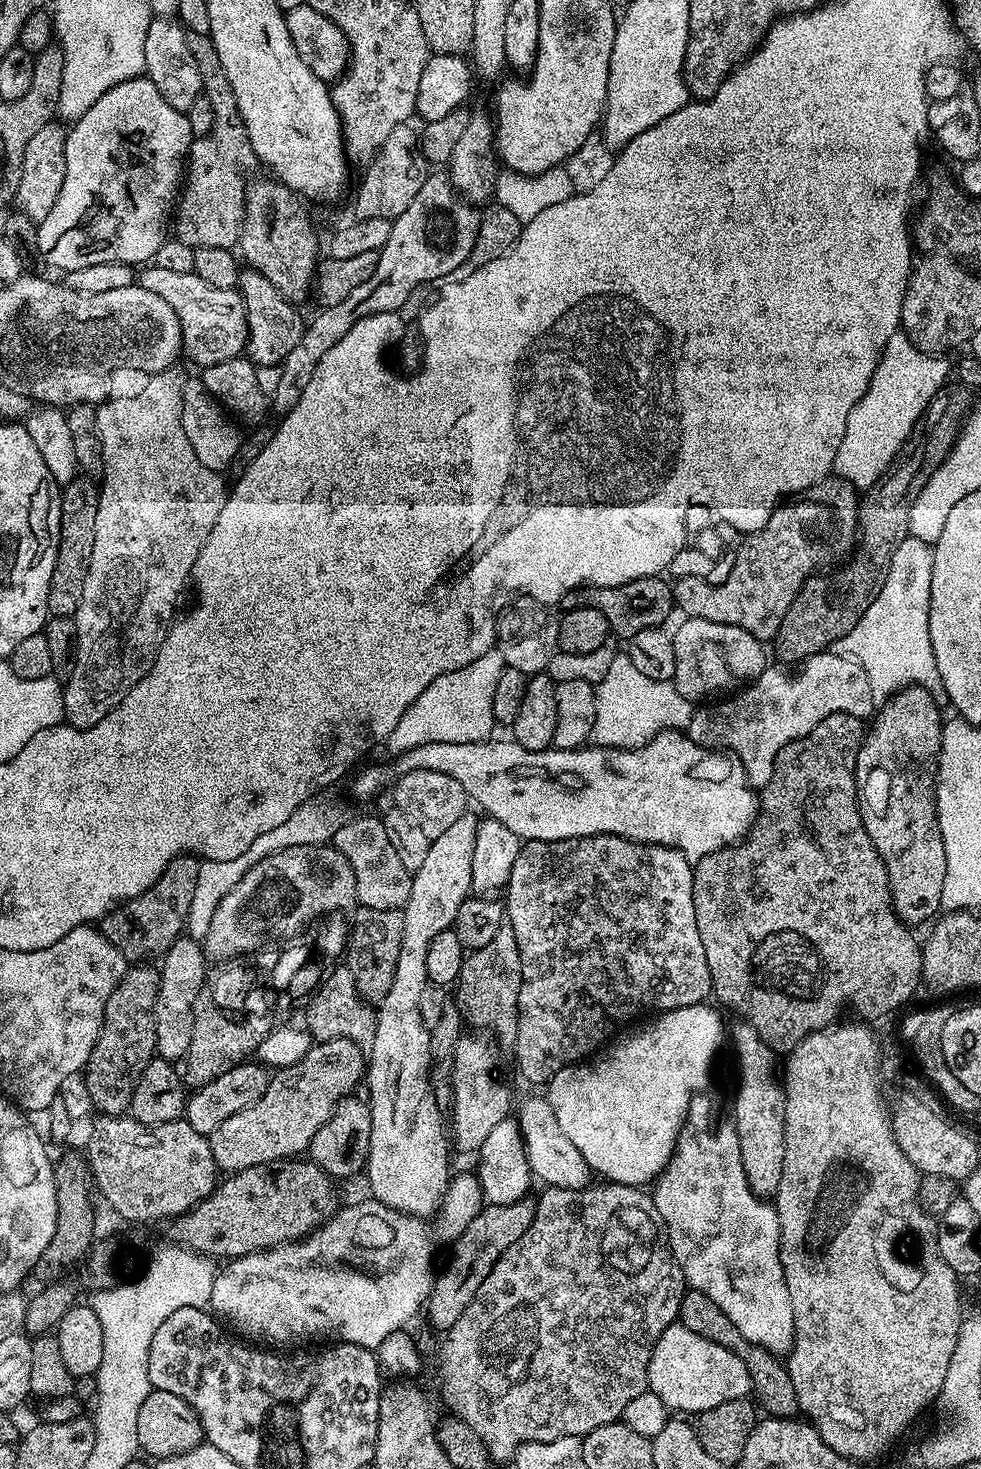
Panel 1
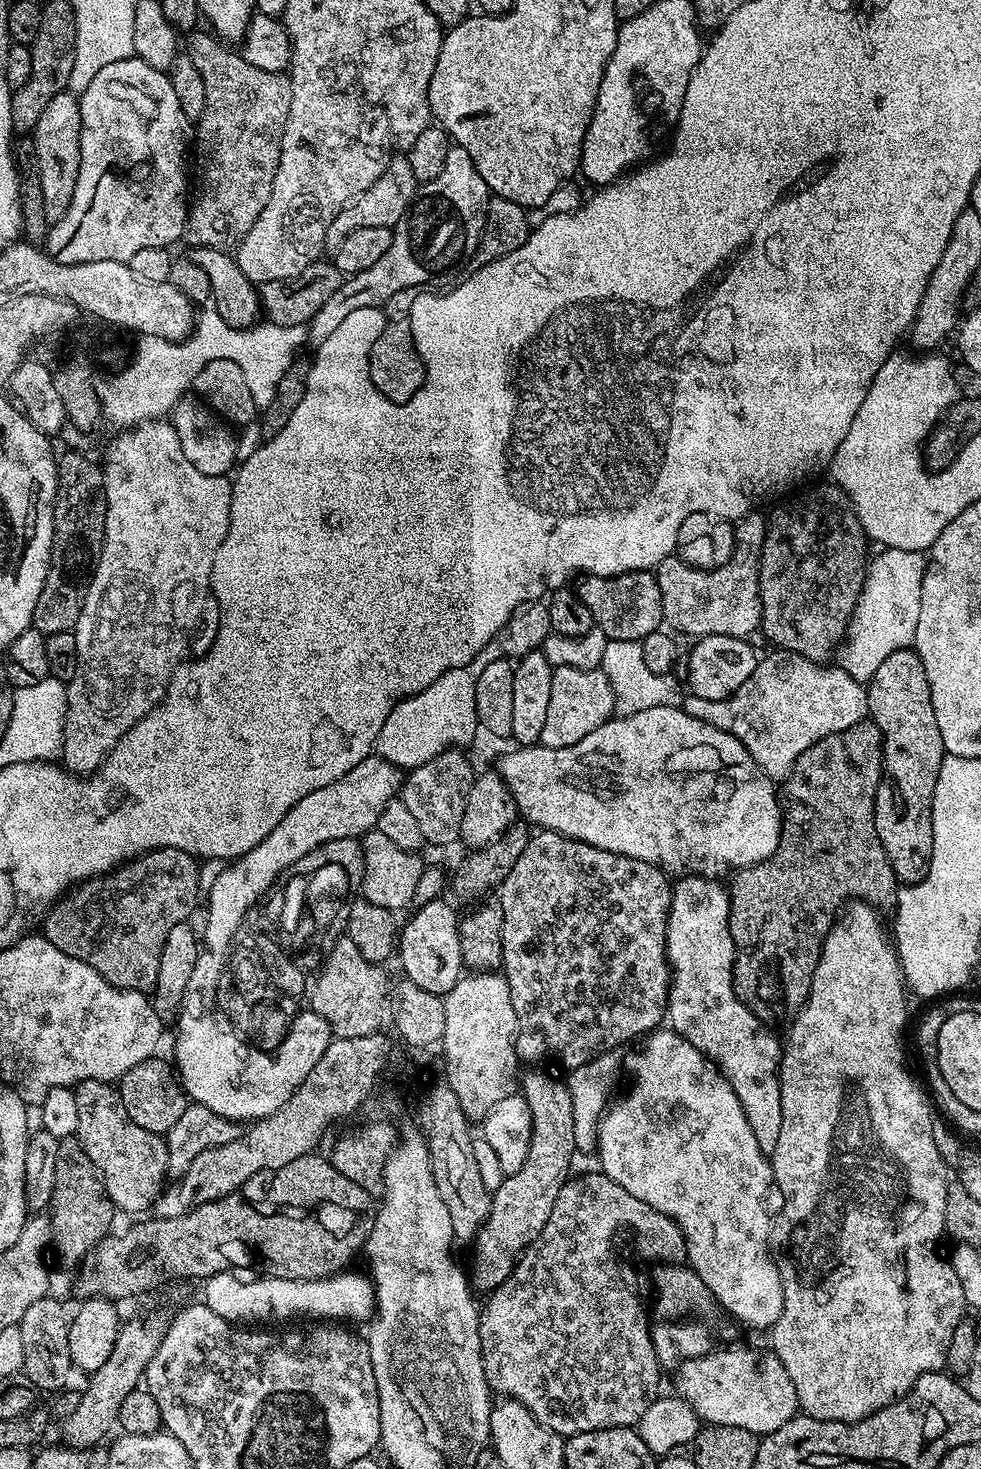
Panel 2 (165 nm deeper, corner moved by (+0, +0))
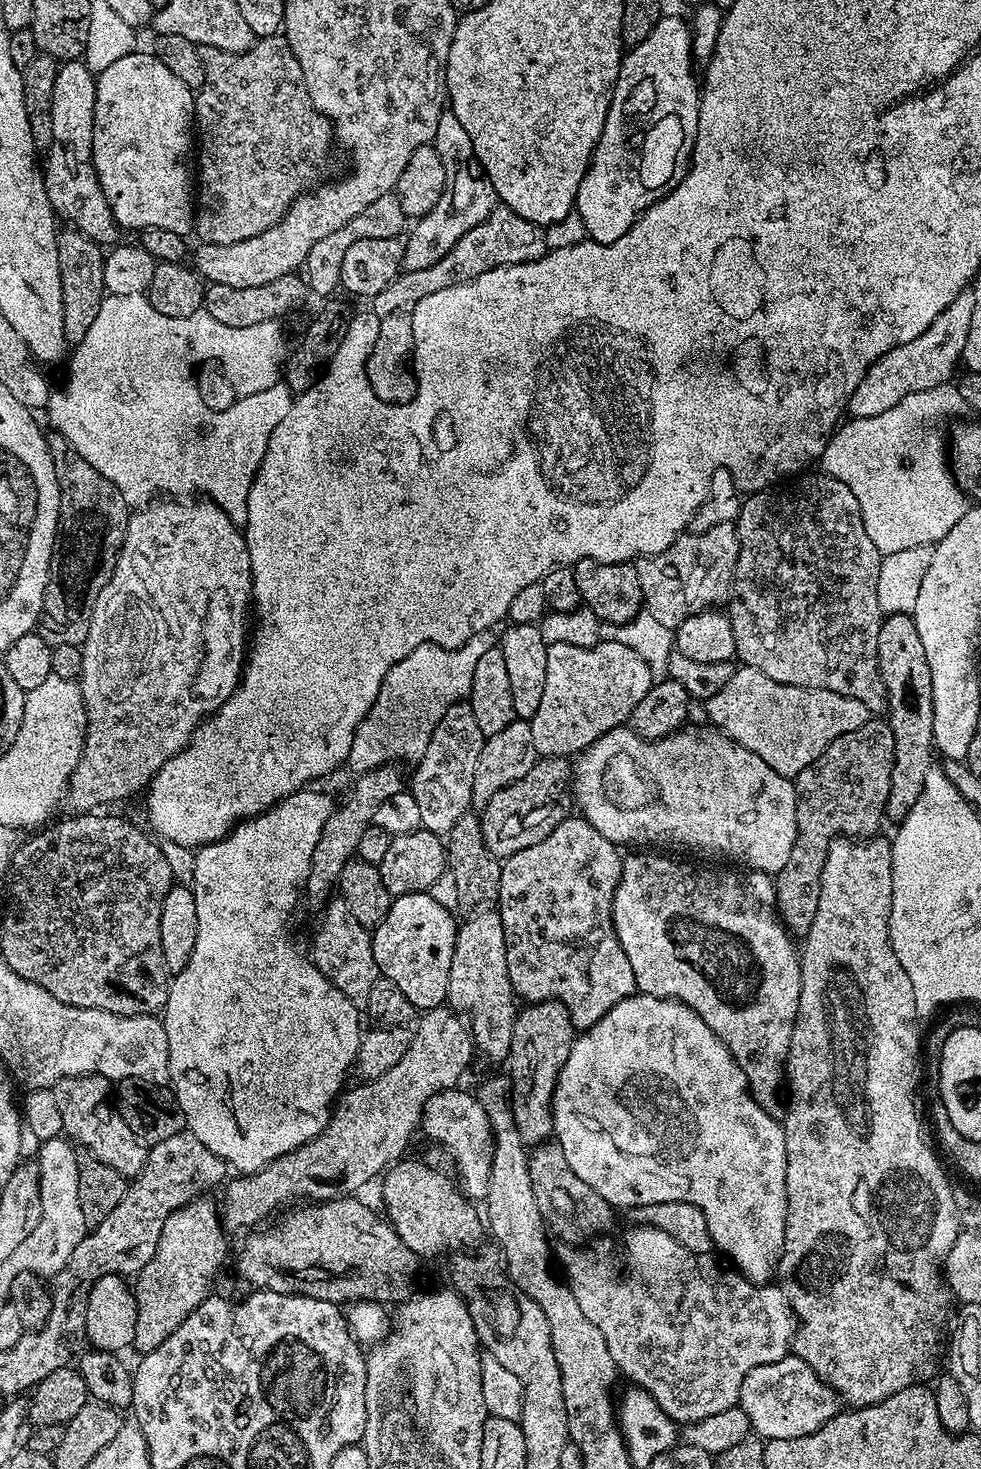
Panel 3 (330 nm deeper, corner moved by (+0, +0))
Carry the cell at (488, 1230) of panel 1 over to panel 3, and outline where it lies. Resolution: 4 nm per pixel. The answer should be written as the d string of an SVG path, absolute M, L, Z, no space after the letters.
M537 1000L521 1007L516 1013L506 1061L506 1075L514 1122L525 1145L545 1143L553 1135L552 1095L558 1074L572 1049L573 1040L568 1036L571 1024L572 1019L566 1006L562 1006L557 1000Z

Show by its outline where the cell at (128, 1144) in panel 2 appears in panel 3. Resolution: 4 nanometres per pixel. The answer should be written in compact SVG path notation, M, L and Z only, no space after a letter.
M67 1076L52 1088L58 1110L62 1110L63 1135L75 1141L81 1149L84 1147L98 1158L98 1162L114 1166L114 1170L125 1178L134 1178L146 1162L149 1145L140 1140L130 1126L126 1126L114 1107L113 1092L113 1085L104 1076Z

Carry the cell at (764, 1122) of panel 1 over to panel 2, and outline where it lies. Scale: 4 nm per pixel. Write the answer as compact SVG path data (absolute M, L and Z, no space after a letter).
M682 876L672 884L672 909L668 911L668 929L666 930L666 942L668 943L668 963L670 965L670 983L668 986L668 1010L666 1013L667 1023L671 1031L678 1033L686 1042L690 1042L708 1060L719 1068L720 1072L730 1082L734 1094L738 1094L738 1102L742 1102L742 1110L746 1110L746 1118L750 1122L750 1128L754 1130L754 1138L758 1138L758 1146L765 1154L770 1154L774 1146L778 1146L778 1137L782 1131L782 1094L780 1093L780 1054L782 1051L781 1041L776 1041L776 1036L771 1032L765 1021L758 1019L754 1013L738 998L734 986L734 974L732 967L736 961L736 943L730 930L730 898L729 889L720 885L719 879L710 876Z

